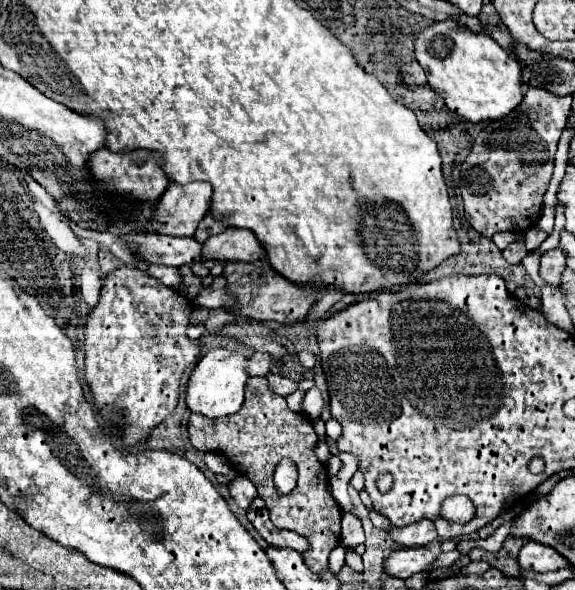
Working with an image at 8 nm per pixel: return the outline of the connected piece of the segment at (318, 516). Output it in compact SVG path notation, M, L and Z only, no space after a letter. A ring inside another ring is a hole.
M249 377L245 387L245 403L235 415L207 419L199 413L191 413L187 431L195 449L225 455L233 471L249 477L255 483L259 497L267 503L273 525L305 537L309 541L309 549L303 551L301 557L309 569L323 573L329 567L329 553L339 545L343 511L329 493L329 475L325 465L315 457L313 445L317 435L313 431L311 419L307 419L303 413L289 411L285 397L273 395L265 377ZM285 457L297 465L299 481L295 491L289 495L277 495L273 485L273 471Z

